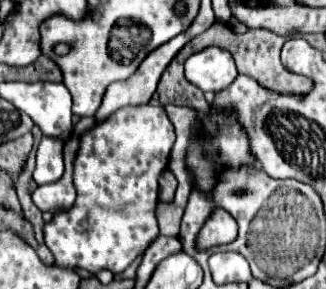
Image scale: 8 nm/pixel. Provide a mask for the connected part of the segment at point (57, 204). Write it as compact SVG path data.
M69 140L66 141L63 148L65 171L64 175L62 175L62 179L56 181L56 183L50 183L50 185L40 185L40 187L36 187L36 191L32 193L32 199L34 199L34 203L38 205L38 209L56 215L56 213L68 211L68 209L74 205L76 189L74 189L73 185L72 162L76 156L78 147L79 146L75 146L75 144L69 144Z

